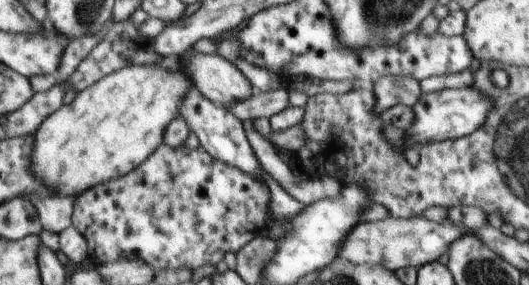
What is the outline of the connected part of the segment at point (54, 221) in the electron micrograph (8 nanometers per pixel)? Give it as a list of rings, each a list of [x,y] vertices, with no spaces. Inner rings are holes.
[[[41,196],[37,198],[25,197],[34,203],[39,212],[44,229],[62,234],[69,226],[74,225],[74,197],[67,196]]]

